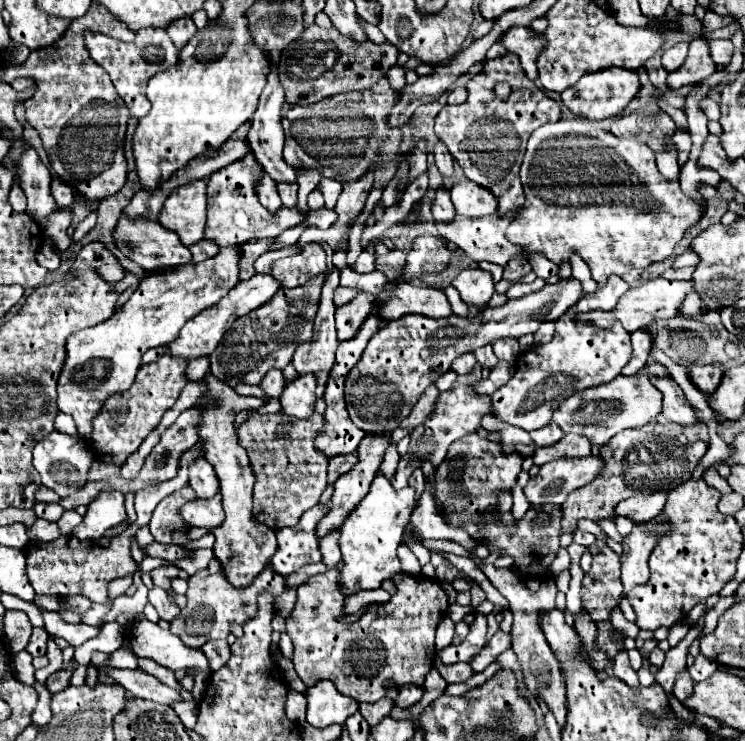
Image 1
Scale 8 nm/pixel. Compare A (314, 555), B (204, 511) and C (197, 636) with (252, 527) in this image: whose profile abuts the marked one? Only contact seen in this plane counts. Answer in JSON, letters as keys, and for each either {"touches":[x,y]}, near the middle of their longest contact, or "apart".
{"A":{"touches":[276,547]},"B":{"touches":[223,512]},"C":{"touches":[237,584]}}

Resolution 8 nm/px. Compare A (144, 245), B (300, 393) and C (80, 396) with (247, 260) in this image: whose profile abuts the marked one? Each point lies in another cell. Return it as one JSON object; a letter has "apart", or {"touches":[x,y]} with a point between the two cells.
{"A":"apart","B":"apart","C":{"touches":[239,262]}}

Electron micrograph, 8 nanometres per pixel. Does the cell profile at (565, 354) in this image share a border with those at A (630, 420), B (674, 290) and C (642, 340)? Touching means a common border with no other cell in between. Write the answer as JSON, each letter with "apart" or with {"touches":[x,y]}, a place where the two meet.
{"A":{"touches":[580,390]},"B":{"touches":[606,310]},"C":{"touches":[631,355]}}

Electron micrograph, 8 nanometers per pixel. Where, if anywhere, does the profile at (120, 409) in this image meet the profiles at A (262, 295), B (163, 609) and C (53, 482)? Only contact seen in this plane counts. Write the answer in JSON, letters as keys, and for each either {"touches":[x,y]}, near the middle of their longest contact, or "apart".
{"A":{"touches":[177,356]},"B":"apart","C":{"touches":[92,448]}}

